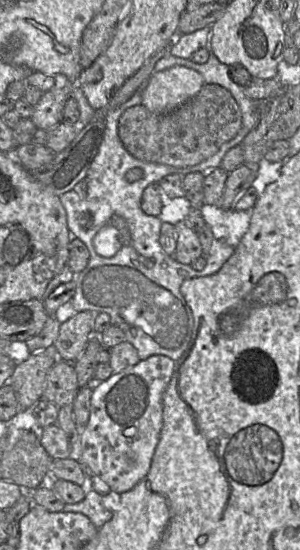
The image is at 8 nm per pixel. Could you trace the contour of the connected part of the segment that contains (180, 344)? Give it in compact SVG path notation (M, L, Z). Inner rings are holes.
M209 39L204 49L209 51L209 59L203 64L167 53L154 65L154 72L173 66L185 66L199 72L205 83L218 84L227 89L235 98L242 113L242 126L238 134L223 144L216 154L194 166L177 168L139 160L125 149L118 134L119 119L124 111L142 103L142 92L146 87L139 86L129 100L105 113L103 139L87 176L71 191L59 196L66 211L67 224L72 237L81 240L90 253L86 268L73 275L72 281L75 282L76 289L69 302L77 312L95 311L108 314L112 325L121 328L126 341L136 348L140 360L153 355L163 355L173 361L186 357L195 343L198 327L190 307L181 294L181 285L187 279L217 273L235 251L235 248L225 241L214 239L209 253L204 256L206 266L203 270L181 264L173 256L166 254L160 245L162 221L159 216L149 216L141 208L142 194L148 185L159 182L163 177L174 173L184 176L199 172L205 177L213 169L220 168L224 155L230 149L240 145L260 121L255 106L255 100L258 99L250 99L246 96L244 87L231 79L229 66L220 62L213 54ZM136 167L143 170L143 177L129 183L125 179L125 174ZM105 226L118 231L118 239L121 243L121 248L110 257L99 255L93 244L95 235Z

